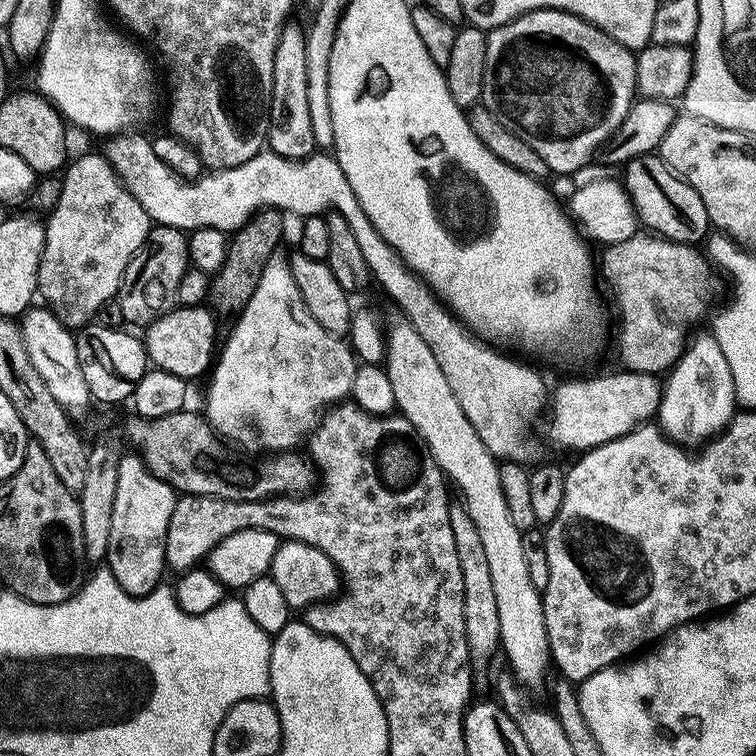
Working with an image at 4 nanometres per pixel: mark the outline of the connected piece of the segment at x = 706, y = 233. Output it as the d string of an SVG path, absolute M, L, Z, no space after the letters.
M659 155L631 160L624 173L626 174L622 176L622 183L636 208L639 223L652 235L693 246L703 245L709 239L712 228L710 214L706 214L706 205L702 202L698 190L675 176Z

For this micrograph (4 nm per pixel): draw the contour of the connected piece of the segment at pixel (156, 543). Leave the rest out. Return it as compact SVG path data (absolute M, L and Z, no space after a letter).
M139 454L124 455L118 466L117 492L114 494L114 523L110 529L110 550L106 566L112 571L114 578L118 578L118 586L122 586L122 590L126 590L126 594L138 597L149 596L163 585L160 583L164 580L164 572L169 571L166 546L170 534L170 518L174 518L177 499L176 489L159 480L148 469L143 456Z

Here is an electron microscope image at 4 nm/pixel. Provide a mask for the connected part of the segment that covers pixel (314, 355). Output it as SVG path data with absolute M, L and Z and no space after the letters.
M283 251L275 252L266 266L266 274L262 274L262 282L258 282L258 290L254 290L254 298L239 313L240 321L236 324L236 329L232 332L232 337L228 341L223 341L222 351L214 364L214 371L211 373L210 381L212 385L208 388L208 412L206 419L212 425L217 436L225 441L233 440L236 444L241 444L244 448L249 448L252 452L268 452L264 454L288 454L305 443L312 433L319 428L322 417L329 410L345 403L353 395L356 371L358 369L358 357L351 347L341 337L328 333L319 325L318 319L314 318L307 304L304 301L302 290L299 289L298 282L292 273L292 266L289 257Z

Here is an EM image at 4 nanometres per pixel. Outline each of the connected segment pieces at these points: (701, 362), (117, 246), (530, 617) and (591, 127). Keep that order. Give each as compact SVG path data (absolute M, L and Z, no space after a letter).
M700 336L687 345L676 367L667 373L658 413L659 427L678 445L700 446L717 439L737 414L734 374L730 374L726 354L722 354L722 346L718 346L715 336Z
M88 154L81 160L75 160L71 161L70 167L62 176L62 200L46 220L48 233L40 267L39 295L42 300L44 296L43 303L51 308L66 327L80 330L91 325L95 321L92 319L111 300L113 303L119 297L126 270L132 259L144 249L144 243L152 233L154 225L146 210L142 210L142 206L132 197L130 190L103 155Z
M399 323L390 328L386 336L386 369L390 385L393 386L396 408L399 415L406 417L414 426L414 430L430 450L434 462L438 462L445 477L454 485L455 491L457 488L468 499L466 511L482 538L482 546L486 546L486 560L490 562L490 576L494 578L494 598L498 598L498 618L502 622L500 643L503 655L508 655L508 664L512 667L509 668L511 675L515 676L521 686L528 690L540 688L544 683L549 683L548 668L550 672L553 667L544 617L544 597L534 586L534 581L530 579L530 570L526 567L524 533L520 532L518 526L514 526L513 520L510 519L510 507L503 497L501 465L496 457L490 454L490 450L486 450L482 438L478 438L474 426L470 426L470 418L466 418L462 406L458 406L458 398L454 398L454 390L450 390L450 382L446 382L446 374L442 374L438 367L438 358L434 358L434 350L430 350L430 346L422 342L418 330L414 330L412 324Z
M545 8L538 12L530 12L527 16L521 16L518 20L511 20L506 26L493 28L487 33L489 50L487 51L483 107L489 108L511 132L515 132L546 162L549 173L557 172L560 176L572 176L580 172L592 159L597 159L598 153L608 143L610 137L616 135L616 131L626 122L632 105L638 100L636 84L637 53L631 52L626 46L622 46L614 38L610 38L602 30L598 30L590 22L578 18L569 12L555 12L553 8Z

